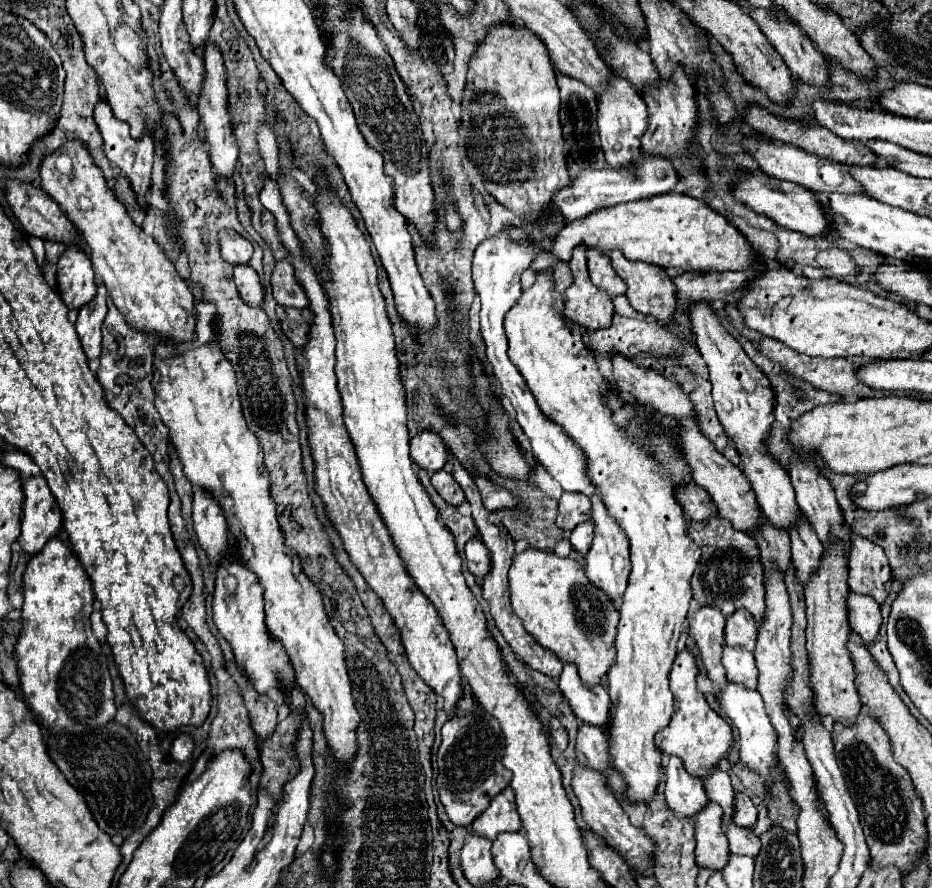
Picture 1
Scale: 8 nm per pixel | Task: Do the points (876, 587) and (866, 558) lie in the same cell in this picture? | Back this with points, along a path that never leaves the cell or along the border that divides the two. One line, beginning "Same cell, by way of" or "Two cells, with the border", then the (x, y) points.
Same cell, by way of (876, 569)

